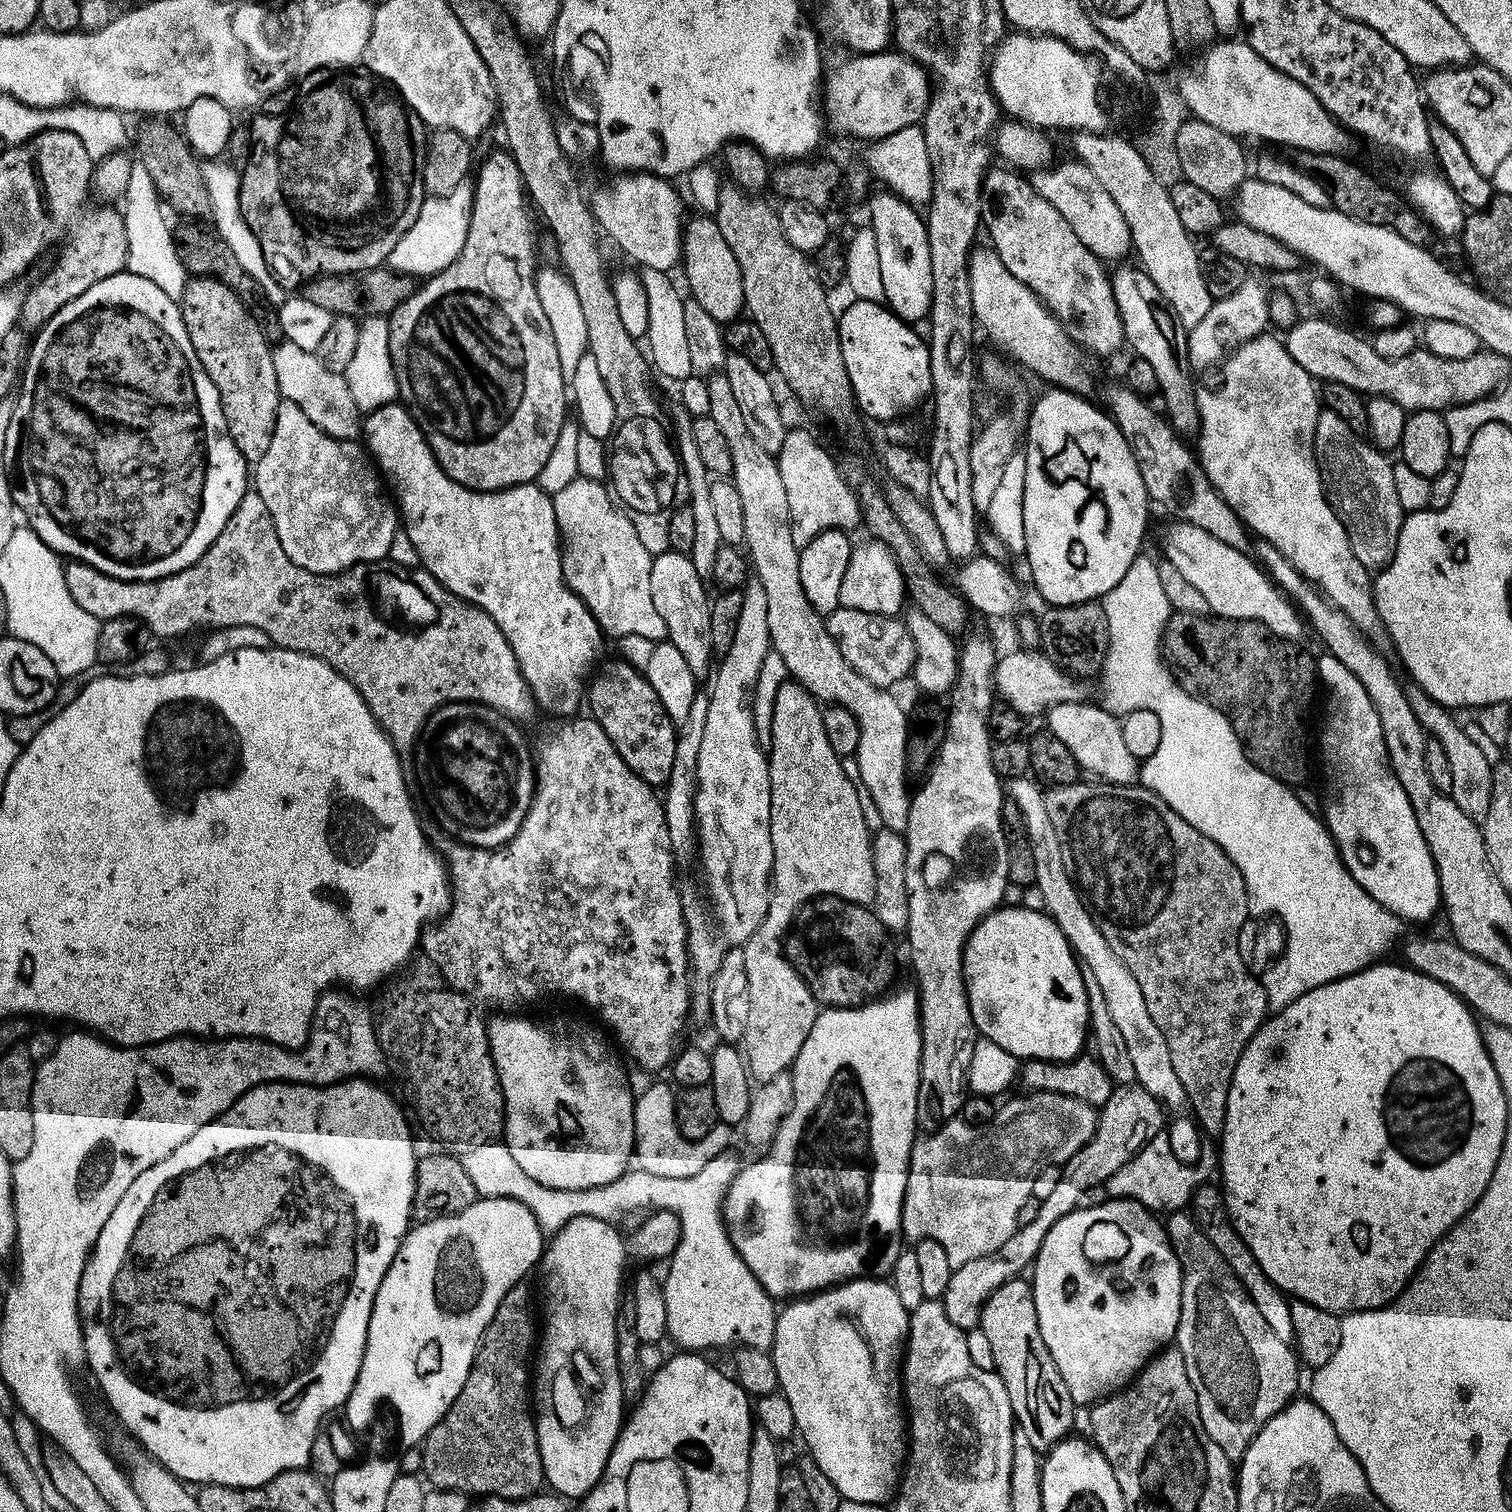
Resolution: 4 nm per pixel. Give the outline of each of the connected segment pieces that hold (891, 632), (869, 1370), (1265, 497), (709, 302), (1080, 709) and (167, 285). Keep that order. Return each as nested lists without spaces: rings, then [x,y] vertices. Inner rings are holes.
[[[839,607],[827,613],[826,623],[838,650],[842,650],[842,658],[846,658],[846,662],[850,662],[850,666],[854,666],[862,678],[874,682],[874,686],[891,689],[892,684],[913,675],[916,667],[916,643],[903,619]]]
[[[857,1278],[855,1280],[850,1280],[842,1284],[837,1284],[833,1287],[823,1289],[818,1292],[813,1292],[803,1298],[793,1299],[780,1313],[776,1316],[776,1325],[772,1328],[772,1348],[770,1347],[770,1355],[772,1361],[774,1362],[774,1370],[778,1374],[778,1382],[780,1383],[779,1391],[783,1396],[790,1402],[790,1410],[794,1410],[794,1422],[796,1423],[797,1433],[802,1437],[804,1435],[803,1447],[806,1449],[808,1447],[808,1452],[812,1455],[812,1460],[815,1467],[822,1474],[826,1474],[828,1478],[833,1482],[837,1490],[840,1491],[843,1499],[853,1500],[856,1503],[868,1503],[883,1505],[885,1502],[891,1501],[893,1499],[894,1493],[897,1491],[898,1485],[902,1479],[902,1465],[906,1460],[906,1408],[902,1403],[902,1353],[906,1348],[906,1341],[908,1338],[908,1318],[910,1315],[909,1309],[902,1306],[902,1301],[899,1300],[898,1294],[892,1289],[891,1283],[887,1279],[884,1280],[868,1280],[869,1278]]]
[[[1268,335],[1254,337],[1223,361],[1217,388],[1209,392],[1196,392],[1196,405],[1200,407],[1200,430],[1195,437],[1194,448],[1200,465],[1204,467],[1208,481],[1238,514],[1245,528],[1255,535],[1257,532],[1261,541],[1273,544],[1313,586],[1320,589],[1335,608],[1347,614],[1357,630],[1365,634],[1379,633],[1382,625],[1376,609],[1373,577],[1369,569],[1354,558],[1354,550],[1350,550],[1344,523],[1330,506],[1320,477],[1320,466],[1313,455],[1316,423],[1322,411],[1322,396],[1317,381],[1302,370],[1294,358],[1290,358],[1281,337],[1279,340]]]
[[[696,214],[683,229],[682,269],[688,279],[691,299],[697,300],[719,322],[731,322],[745,311],[742,270],[738,270],[738,258],[718,230],[715,219],[708,214]]]
[[[1068,702],[1051,707],[1046,713],[1047,731],[1054,734],[1074,754],[1077,764],[1085,773],[1093,772],[1097,781],[1105,784],[1136,784],[1138,761],[1122,739],[1122,723],[1113,713],[1095,702]]]
[[[136,160],[132,162],[128,186],[122,197],[122,211],[127,234],[127,262],[125,269],[154,283],[168,298],[181,301],[190,279],[181,259],[177,241],[162,212],[162,201],[157,194],[150,170]]]

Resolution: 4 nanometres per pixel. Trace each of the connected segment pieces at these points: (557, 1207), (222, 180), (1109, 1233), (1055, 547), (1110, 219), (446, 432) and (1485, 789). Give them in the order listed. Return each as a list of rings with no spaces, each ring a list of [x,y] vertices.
[[[502,1142],[483,1144],[475,1150],[463,1153],[462,1161],[470,1182],[476,1187],[477,1197],[505,1196],[510,1200],[517,1200],[532,1211],[532,1217],[545,1233],[555,1232],[569,1224],[578,1215],[576,1200],[578,1194],[574,1190],[558,1190],[557,1188],[543,1188],[534,1178],[530,1178],[522,1171],[522,1166],[514,1162],[510,1150]]]
[[[224,162],[216,164],[213,168],[210,166],[203,167],[203,181],[206,183],[206,190],[210,196],[211,217],[215,218],[215,231],[218,236],[227,242],[234,250],[244,270],[252,275],[257,281],[263,293],[268,296],[268,300],[273,306],[279,306],[285,303],[288,292],[284,285],[270,272],[268,260],[262,254],[261,242],[256,234],[249,228],[245,222],[243,210],[240,202],[240,178],[241,173],[238,168]]]
[[[1109,1198],[1104,1204],[1094,1206],[1092,1209],[1075,1208],[1054,1222],[1046,1234],[1045,1241],[1037,1252],[1034,1267],[1030,1272],[1032,1297],[1038,1314],[1038,1330],[1042,1334],[1042,1342],[1046,1342],[1046,1350],[1050,1350],[1050,1358],[1054,1358],[1054,1366],[1058,1366],[1058,1374],[1062,1374],[1062,1382],[1066,1382],[1066,1390],[1070,1390],[1070,1398],[1077,1406],[1091,1406],[1098,1400],[1111,1396],[1113,1392],[1128,1387],[1140,1369],[1161,1351],[1165,1346],[1171,1345],[1176,1339],[1178,1318],[1182,1306],[1182,1276],[1180,1263],[1174,1254],[1171,1242],[1163,1223],[1156,1220],[1149,1209],[1138,1203],[1137,1200],[1127,1198]]]
[[[1053,387],[1040,401],[1033,403],[1030,408],[1028,423],[1028,445],[1023,445],[1022,455],[1026,458],[1026,490],[1022,494],[1022,522],[1026,530],[1026,546],[1024,552],[1028,556],[1028,568],[1032,571],[1032,580],[1040,591],[1040,596],[1048,606],[1058,604],[1081,604],[1087,600],[1099,601],[1118,582],[1122,582],[1122,574],[1130,570],[1130,562],[1141,555],[1140,543],[1144,540],[1144,531],[1148,528],[1148,508],[1150,501],[1148,491],[1142,482],[1142,474],[1138,470],[1136,455],[1132,453],[1132,447],[1126,442],[1122,430],[1112,419],[1111,415],[1103,407],[1095,408],[1088,400],[1083,400],[1083,395],[1071,390]]]
[[[1070,160],[1058,164],[1046,169],[1035,169],[1029,175],[1028,181],[1035,192],[1046,198],[1062,214],[1082,244],[1102,262],[1118,260],[1128,252],[1130,254],[1132,245],[1129,223],[1110,194],[1106,193],[1094,174],[1080,161]]]
[[[502,150],[489,154],[488,161],[480,168],[480,181],[476,184],[476,192],[478,199],[472,206],[466,242],[456,261],[436,275],[427,277],[421,283],[424,285],[421,288],[419,285],[409,300],[402,302],[393,310],[388,321],[390,352],[392,365],[396,371],[399,399],[416,420],[416,425],[422,430],[442,470],[464,488],[472,488],[475,492],[500,492],[503,488],[513,488],[519,484],[531,484],[536,481],[542,466],[546,466],[546,458],[550,458],[550,450],[554,450],[554,442],[558,442],[558,433],[562,430],[566,419],[564,411],[567,408],[569,411],[570,408],[570,396],[566,391],[566,381],[562,378],[562,366],[558,363],[558,346],[554,344],[554,330],[550,330],[546,310],[542,310],[542,301],[538,298],[536,285],[538,261],[536,261],[536,244],[532,241],[532,220],[528,217],[530,204],[526,199],[524,181],[510,151]]]
[[[1415,686],[1407,689],[1410,710],[1418,718],[1418,722],[1423,726],[1425,733],[1431,739],[1438,741],[1442,750],[1446,750],[1446,762],[1450,762],[1450,774],[1452,775],[1452,786],[1450,795],[1471,820],[1483,821],[1485,814],[1490,810],[1490,794],[1492,793],[1492,770],[1493,765],[1488,764],[1488,756],[1460,729],[1460,724],[1455,720],[1453,713],[1438,703],[1434,698],[1430,698],[1420,688]]]

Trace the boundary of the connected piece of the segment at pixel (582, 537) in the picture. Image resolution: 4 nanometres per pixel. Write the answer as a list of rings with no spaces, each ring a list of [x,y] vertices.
[[[578,478],[566,490],[555,492],[552,505],[560,531],[564,581],[592,611],[601,632],[613,638],[642,634],[642,638],[663,641],[667,634],[666,622],[655,610],[650,596],[653,557],[642,546],[638,534],[634,534],[634,526],[618,507],[613,493],[601,481]]]

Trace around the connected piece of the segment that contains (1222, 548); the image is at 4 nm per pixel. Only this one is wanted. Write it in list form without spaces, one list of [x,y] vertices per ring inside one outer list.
[[[1177,519],[1172,523],[1176,524],[1170,525],[1164,532],[1163,559],[1178,566],[1178,571],[1201,592],[1202,598],[1206,598],[1208,603],[1209,613],[1224,616],[1227,620],[1259,620],[1281,640],[1303,641],[1306,624],[1297,605],[1277,587],[1272,577],[1253,557],[1253,561],[1251,560],[1248,552],[1239,552],[1234,546],[1226,546],[1226,542],[1218,542],[1218,538],[1214,538],[1214,534],[1194,526],[1189,520]]]

